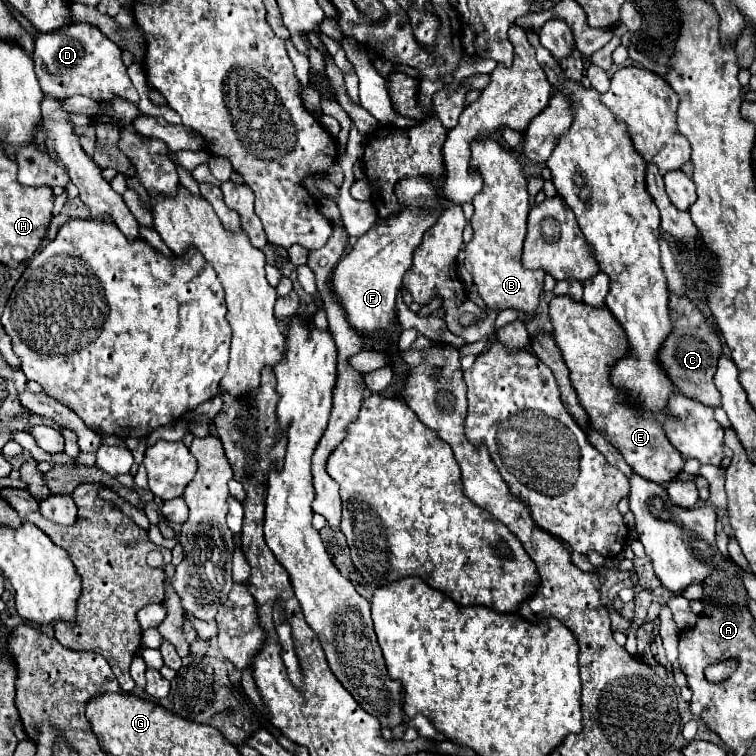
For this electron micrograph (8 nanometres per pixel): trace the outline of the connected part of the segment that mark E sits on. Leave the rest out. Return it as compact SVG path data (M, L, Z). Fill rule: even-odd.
M557 295L549 303L549 317L555 329L555 343L561 349L565 365L571 373L571 385L575 387L579 403L587 411L593 429L623 455L637 475L653 483L675 479L685 463L681 453L677 453L677 449L669 443L663 427L649 417L649 413L641 413L641 409L629 405L625 395L621 395L621 391L617 391L609 381L609 369L613 361L627 351L625 331L613 313L609 313L607 307L591 307L583 301Z

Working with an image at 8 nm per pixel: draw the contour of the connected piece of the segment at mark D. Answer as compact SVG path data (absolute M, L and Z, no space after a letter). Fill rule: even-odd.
M77 23L61 31L39 35L35 39L35 71L41 89L53 97L85 95L97 103L109 101L111 97L123 97L135 105L139 103L139 95L121 59L121 49L89 23ZM43 65L47 71L43 71Z

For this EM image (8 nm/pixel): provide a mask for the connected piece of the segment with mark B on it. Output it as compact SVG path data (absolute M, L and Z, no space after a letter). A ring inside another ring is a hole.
M477 139L473 141L471 151L471 169L481 173L485 187L473 199L475 215L471 217L471 227L475 233L465 245L465 269L471 273L473 285L489 309L515 309L523 315L535 315L543 293L545 271L529 271L521 263L529 215L527 179L523 177L521 165L515 157L511 157L511 153L507 153L499 143L491 139Z

